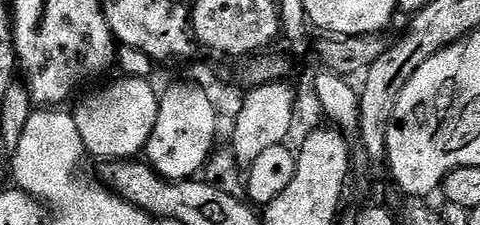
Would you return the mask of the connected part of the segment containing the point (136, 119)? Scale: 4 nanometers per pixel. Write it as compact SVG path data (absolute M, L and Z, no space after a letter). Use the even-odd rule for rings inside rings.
M119 78L109 86L105 92L96 92L88 96L80 104L80 109L75 109L74 115L78 134L82 134L85 149L96 156L101 156L101 161L112 162L116 158L112 155L112 148L120 148L120 140L124 140L124 132L152 132L155 123L158 122L159 106L161 97L158 92L151 88L148 80L135 78Z

